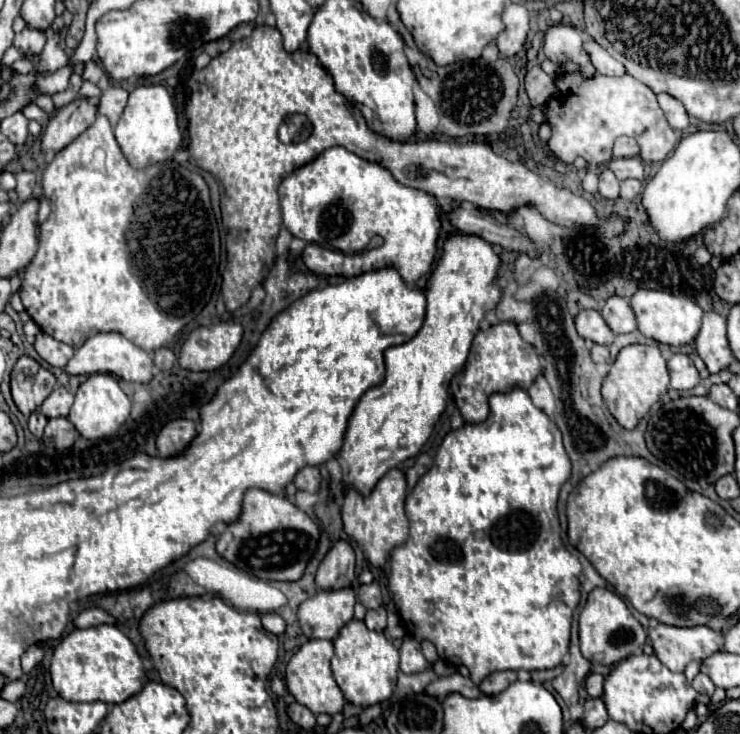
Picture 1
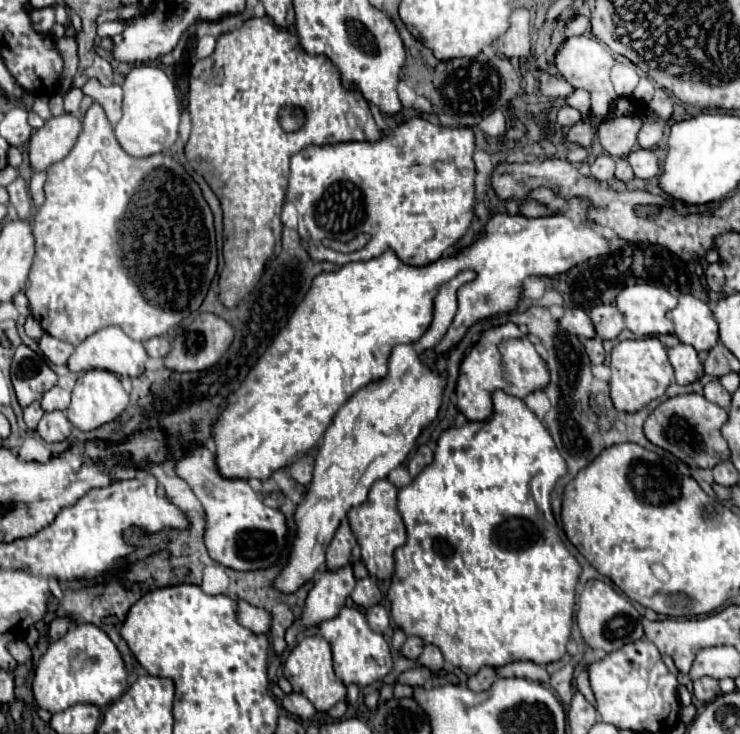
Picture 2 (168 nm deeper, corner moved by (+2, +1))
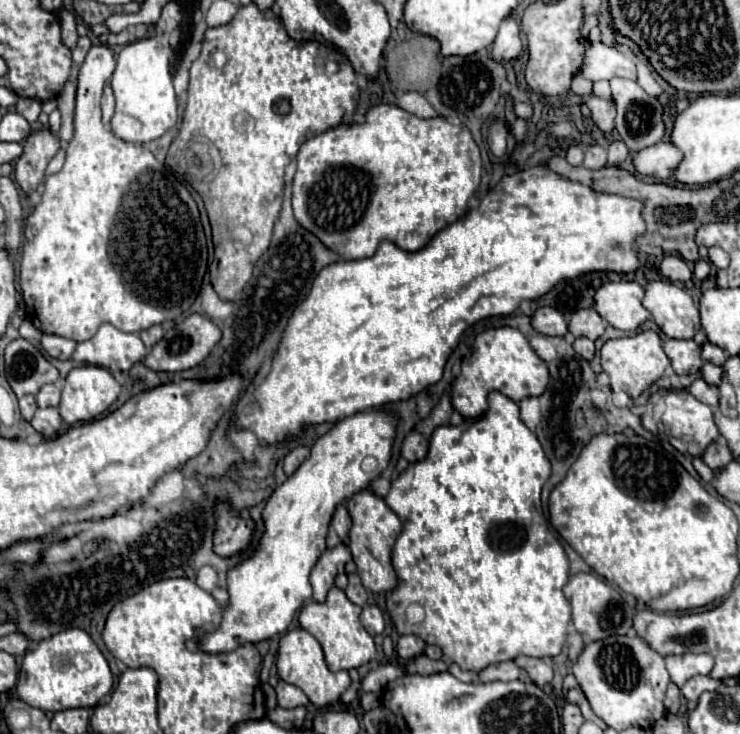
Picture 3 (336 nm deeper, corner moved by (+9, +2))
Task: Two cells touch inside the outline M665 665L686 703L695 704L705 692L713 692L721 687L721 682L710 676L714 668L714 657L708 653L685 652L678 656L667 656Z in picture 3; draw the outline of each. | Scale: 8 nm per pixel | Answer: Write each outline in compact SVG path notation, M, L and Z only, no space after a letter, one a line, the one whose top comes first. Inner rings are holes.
M685 652L678 656L667 656L665 665L673 681L678 688L696 675L710 675L714 668L714 657L708 653Z
M696 675L692 677L679 690L686 703L692 701L695 704L705 692L713 692L721 687L721 682L712 678L710 675Z

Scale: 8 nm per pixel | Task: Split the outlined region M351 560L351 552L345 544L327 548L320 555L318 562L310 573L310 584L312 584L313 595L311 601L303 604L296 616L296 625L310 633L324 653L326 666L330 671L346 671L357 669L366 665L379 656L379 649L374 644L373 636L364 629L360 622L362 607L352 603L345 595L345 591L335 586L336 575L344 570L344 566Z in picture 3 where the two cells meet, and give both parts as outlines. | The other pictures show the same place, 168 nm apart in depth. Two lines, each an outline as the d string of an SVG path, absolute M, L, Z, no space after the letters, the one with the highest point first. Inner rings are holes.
M345 544L327 548L320 555L318 562L310 573L310 584L312 584L313 595L311 601L323 603L328 592L335 587L336 575L344 570L344 566L351 560L351 552Z
M337 586L332 587L323 603L308 601L303 604L300 612L296 616L296 625L310 633L320 646L324 653L326 666L330 671L346 671L357 669L366 665L379 656L379 649L374 644L373 636L364 629L360 622L362 607L352 603L345 595L345 591Z

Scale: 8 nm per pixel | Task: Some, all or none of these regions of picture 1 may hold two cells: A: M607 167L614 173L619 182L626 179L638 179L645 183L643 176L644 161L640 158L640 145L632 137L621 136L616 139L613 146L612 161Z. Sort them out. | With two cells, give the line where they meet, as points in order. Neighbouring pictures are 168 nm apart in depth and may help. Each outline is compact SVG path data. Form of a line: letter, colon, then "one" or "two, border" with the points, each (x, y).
A: two, border (639, 156), (625, 157), (612, 158)

